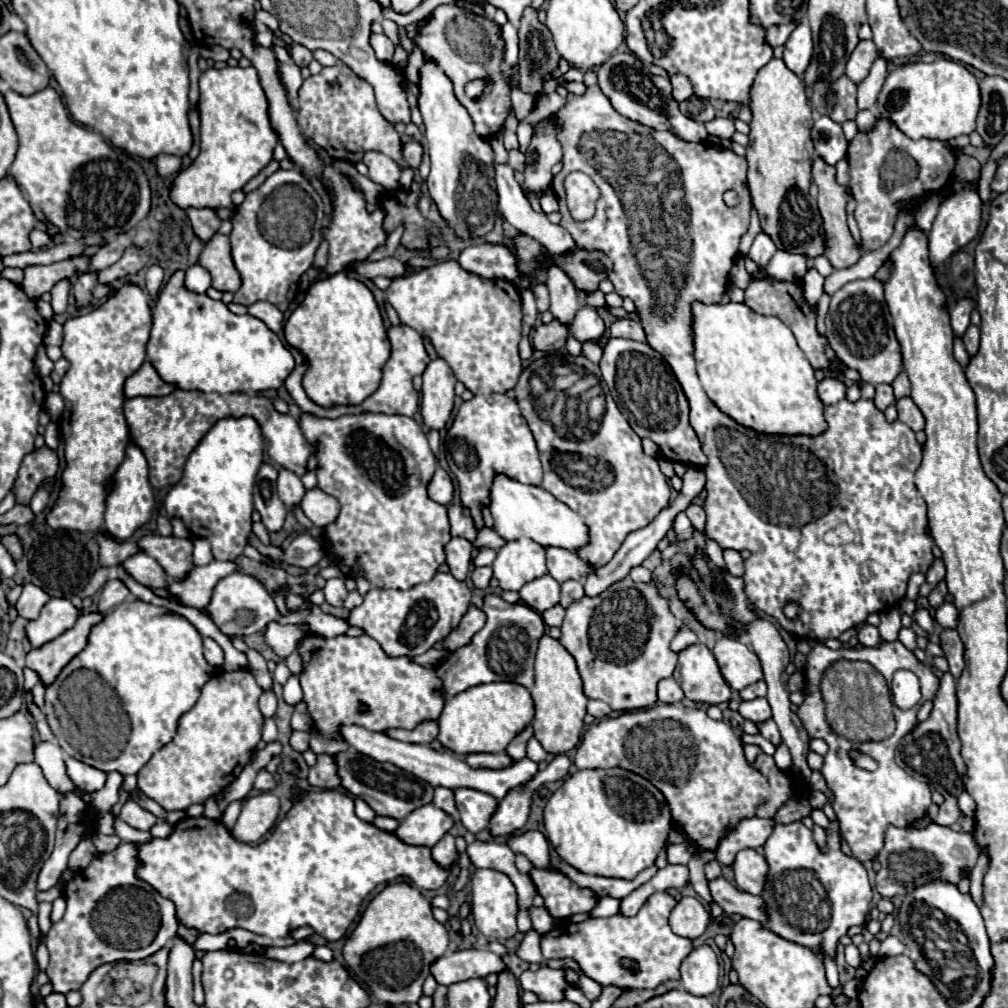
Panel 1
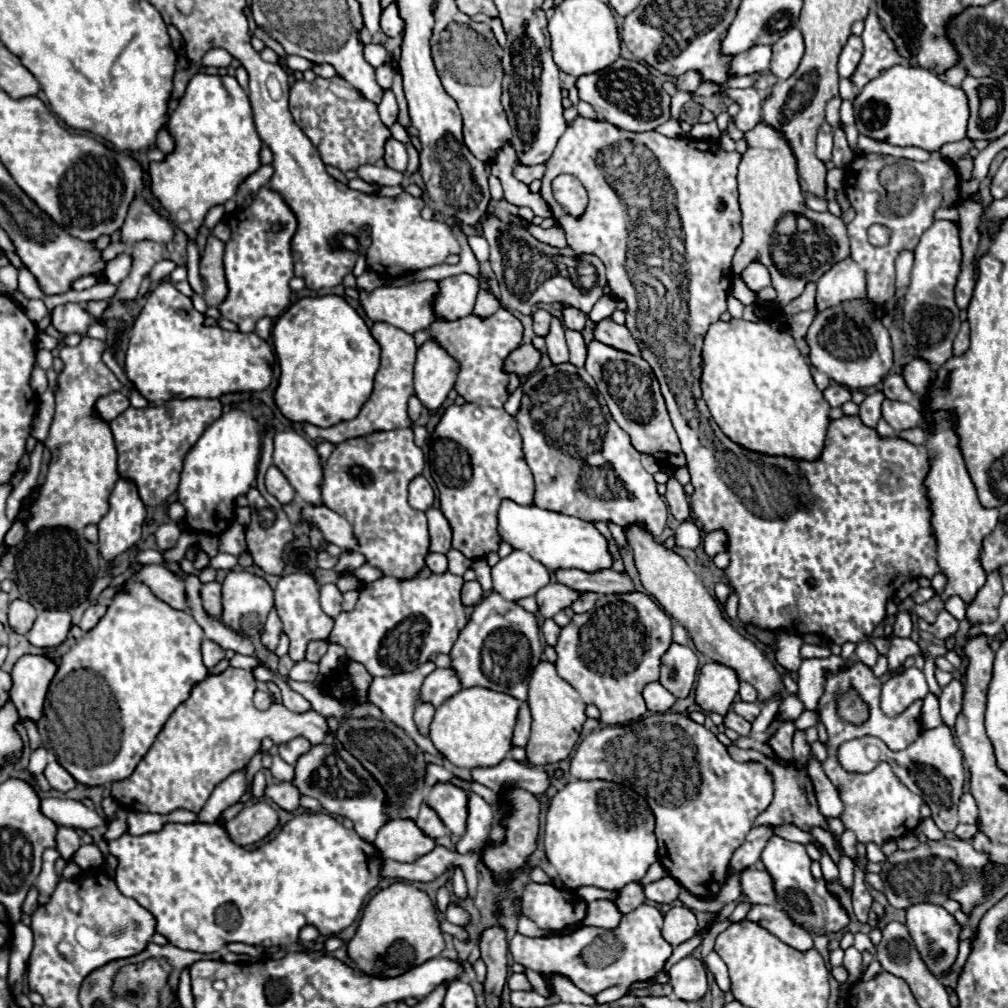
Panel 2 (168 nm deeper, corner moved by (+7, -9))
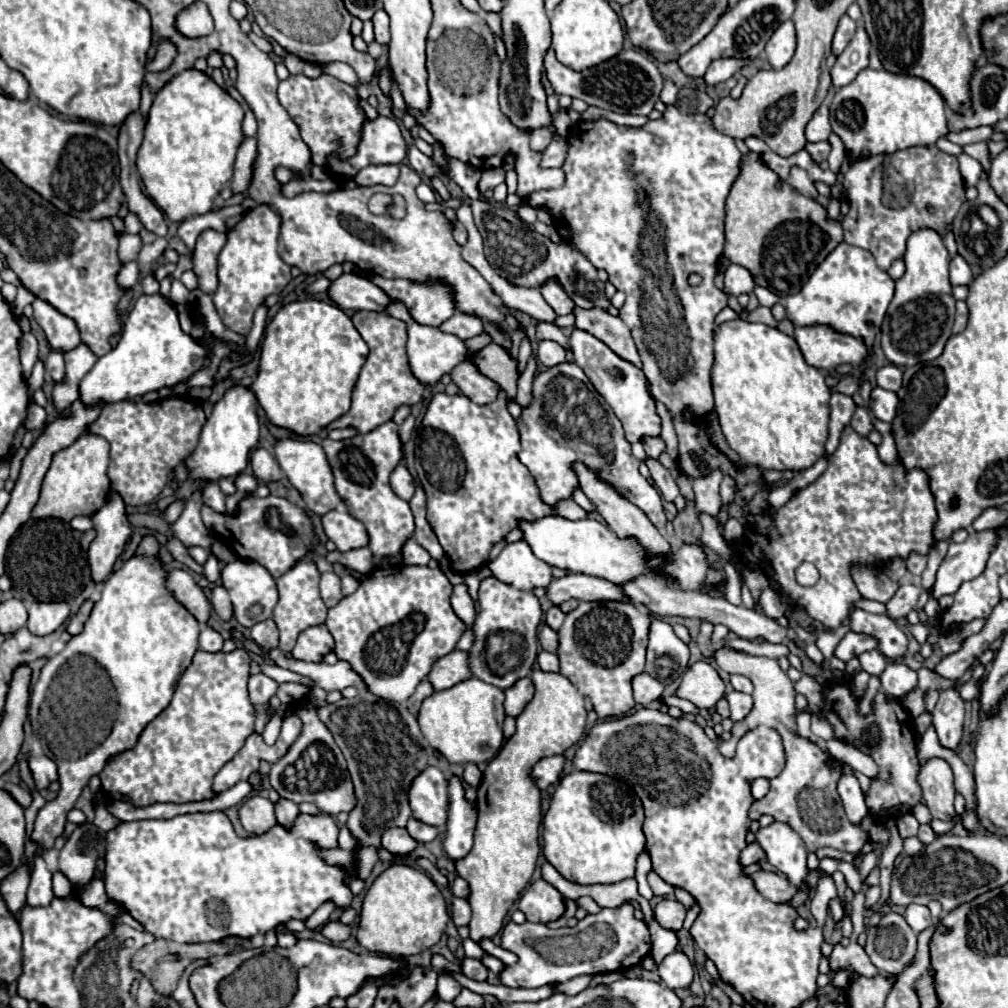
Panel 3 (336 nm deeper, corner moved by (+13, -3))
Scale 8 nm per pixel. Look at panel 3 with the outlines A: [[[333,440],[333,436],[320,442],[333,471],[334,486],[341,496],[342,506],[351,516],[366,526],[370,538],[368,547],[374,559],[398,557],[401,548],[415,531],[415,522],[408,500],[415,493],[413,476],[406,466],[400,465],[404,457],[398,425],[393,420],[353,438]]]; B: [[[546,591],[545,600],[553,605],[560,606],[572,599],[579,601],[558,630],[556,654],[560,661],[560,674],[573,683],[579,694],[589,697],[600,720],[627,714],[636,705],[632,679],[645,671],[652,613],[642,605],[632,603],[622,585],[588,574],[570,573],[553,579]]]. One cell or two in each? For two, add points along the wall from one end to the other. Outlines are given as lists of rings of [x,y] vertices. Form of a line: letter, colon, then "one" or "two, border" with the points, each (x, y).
A: two, border (399, 465), (392, 470), (388, 483), (401, 498), (407, 501)
B: two, border (579, 601), (605, 600), (630, 601)

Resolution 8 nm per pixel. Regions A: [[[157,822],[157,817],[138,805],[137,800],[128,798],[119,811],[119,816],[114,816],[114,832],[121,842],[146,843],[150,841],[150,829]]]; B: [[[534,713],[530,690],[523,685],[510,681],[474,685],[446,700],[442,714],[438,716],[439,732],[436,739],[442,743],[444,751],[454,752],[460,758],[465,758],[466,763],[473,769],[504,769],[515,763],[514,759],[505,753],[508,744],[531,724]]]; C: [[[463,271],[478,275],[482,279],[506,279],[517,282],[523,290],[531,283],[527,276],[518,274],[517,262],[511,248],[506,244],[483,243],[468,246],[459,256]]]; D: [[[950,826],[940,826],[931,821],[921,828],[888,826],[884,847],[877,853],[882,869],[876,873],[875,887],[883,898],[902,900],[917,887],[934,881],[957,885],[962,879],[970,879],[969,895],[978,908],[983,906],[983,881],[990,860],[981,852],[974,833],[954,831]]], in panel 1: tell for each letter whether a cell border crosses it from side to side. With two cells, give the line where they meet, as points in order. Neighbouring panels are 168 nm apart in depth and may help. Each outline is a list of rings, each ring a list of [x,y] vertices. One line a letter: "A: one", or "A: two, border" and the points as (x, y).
A: two, border (119, 815), (124, 821), (135, 828), (148, 832)
B: two, border (504, 752), (471, 752), (465, 757)
C: one
D: two, border (981, 852), (971, 868), (969, 878)

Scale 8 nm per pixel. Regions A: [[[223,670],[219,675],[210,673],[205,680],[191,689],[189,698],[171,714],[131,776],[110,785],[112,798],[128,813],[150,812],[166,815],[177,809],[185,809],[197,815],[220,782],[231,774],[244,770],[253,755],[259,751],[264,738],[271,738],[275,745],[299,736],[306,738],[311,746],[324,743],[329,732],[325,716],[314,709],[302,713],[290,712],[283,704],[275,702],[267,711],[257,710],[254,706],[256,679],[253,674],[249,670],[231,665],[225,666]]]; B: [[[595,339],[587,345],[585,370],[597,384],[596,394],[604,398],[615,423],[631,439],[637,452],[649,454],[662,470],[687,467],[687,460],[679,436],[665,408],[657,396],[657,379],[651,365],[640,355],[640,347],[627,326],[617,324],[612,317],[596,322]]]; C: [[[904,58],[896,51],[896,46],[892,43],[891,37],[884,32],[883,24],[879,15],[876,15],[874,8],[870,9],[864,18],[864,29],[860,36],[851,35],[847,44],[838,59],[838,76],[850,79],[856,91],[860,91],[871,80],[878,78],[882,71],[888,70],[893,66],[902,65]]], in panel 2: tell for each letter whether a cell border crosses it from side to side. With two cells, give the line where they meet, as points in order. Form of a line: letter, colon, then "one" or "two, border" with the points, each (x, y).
A: one
B: two, border (595, 339), (606, 345), (639, 355)
C: two, border (860, 36), (863, 45), (862, 55), (850, 79)

